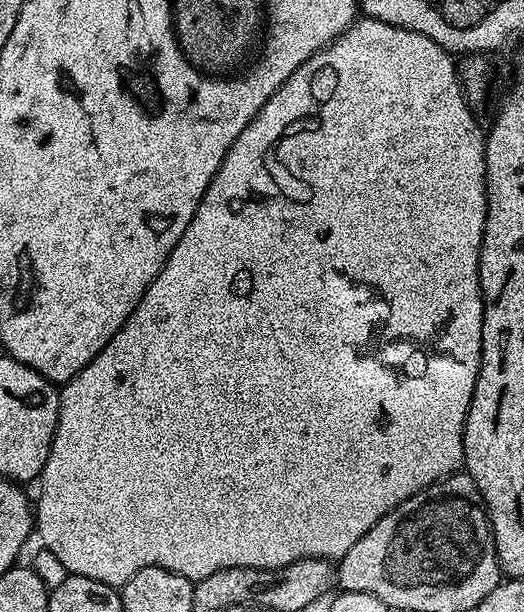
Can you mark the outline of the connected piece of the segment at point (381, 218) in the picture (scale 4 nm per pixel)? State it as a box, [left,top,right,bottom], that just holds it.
[33,17,487,587]

